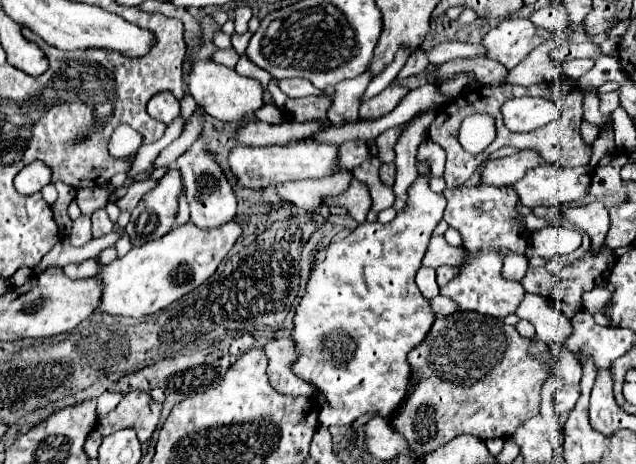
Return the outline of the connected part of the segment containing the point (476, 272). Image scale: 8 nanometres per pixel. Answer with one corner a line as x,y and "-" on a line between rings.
475,185
475,187
457,187
457,189
445,189
447,197
447,209
445,209
445,221
449,227
455,227
463,241
465,249
471,251
471,257
459,271
459,275
449,281
445,287
441,287
441,295
453,299
459,309
463,311
479,311
493,317
505,317
511,309
517,309
517,305
509,305
507,301
519,301
523,299
523,285
519,281
507,281
501,275
503,259
497,253
499,247
507,247
515,253
525,253
527,247
527,235
531,235
521,223
519,223
519,211
517,207
517,195
511,187
491,187
491,185

